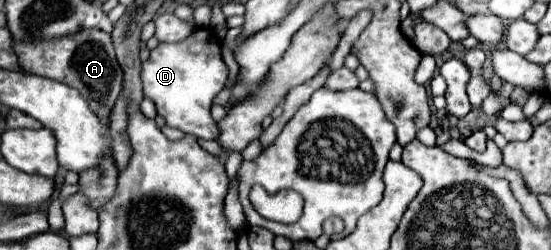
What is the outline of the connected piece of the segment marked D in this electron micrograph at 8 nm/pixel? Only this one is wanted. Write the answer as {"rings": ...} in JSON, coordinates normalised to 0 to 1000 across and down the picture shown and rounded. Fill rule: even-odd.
{"rings":[[[354,116],[354,132],[321,172],[292,172],[285,196],[274,204],[270,236],[256,260],[256,276],[260,372],[281,404],[285,452],[299,468],[303,500],[321,508],[332,532],[347,532],[361,556],[397,556],[397,508],[383,468],[383,412],[387,388],[405,356],[416,276],[401,228],[401,172],[379,116]]]}

